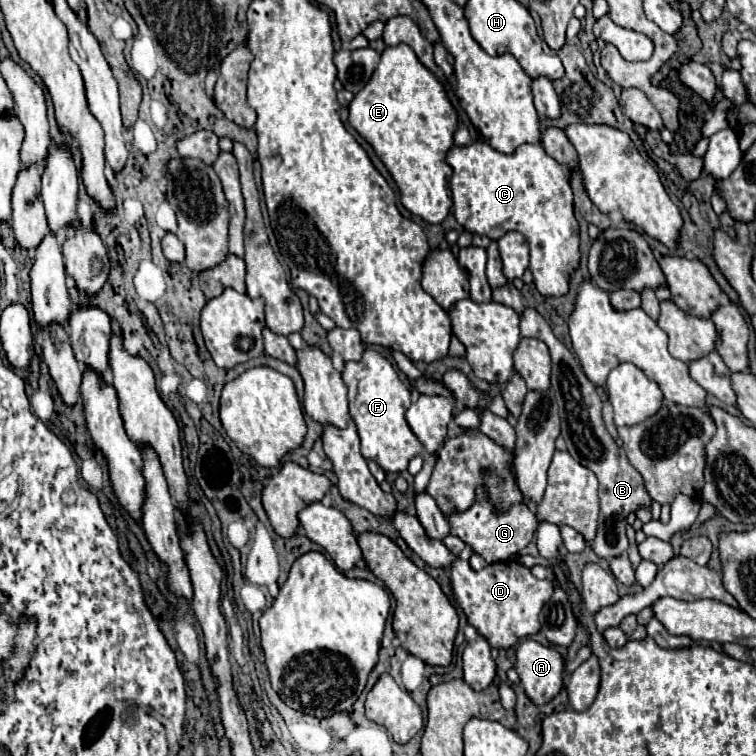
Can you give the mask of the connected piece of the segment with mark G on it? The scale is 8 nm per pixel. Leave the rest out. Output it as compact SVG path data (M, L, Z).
M485 485L477 487L475 503L467 511L453 511L447 517L451 525L451 535L459 537L465 541L475 553L479 553L487 563L497 563L497 561L507 561L511 555L519 553L529 545L533 539L533 533L537 529L537 519L535 515L527 509L525 503L515 503L507 511L499 511L495 503L489 497L489 491Z

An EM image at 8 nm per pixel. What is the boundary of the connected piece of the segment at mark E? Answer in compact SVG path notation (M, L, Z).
M401 43L397 47L387 47L381 53L381 63L377 65L373 77L349 103L349 123L385 163L387 171L391 173L401 191L403 207L429 223L441 223L453 205L449 193L453 169L447 165L445 155L453 147L453 133L457 129L457 111L451 105L445 87L417 59L415 51L409 45Z

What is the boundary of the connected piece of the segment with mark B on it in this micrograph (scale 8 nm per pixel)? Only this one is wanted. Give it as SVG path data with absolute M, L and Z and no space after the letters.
M525 307L521 313L521 335L537 337L547 343L551 351L553 371L551 371L551 389L555 391L561 415L561 437L567 443L569 455L581 465L589 467L599 479L599 499L601 499L601 525L597 529L597 537L593 541L593 551L603 559L619 557L627 551L629 541L625 535L627 515L635 511L639 505L651 505L651 497L643 487L643 477L629 465L627 455L621 447L615 445L611 435L605 431L605 423L601 419L601 399L595 391L595 385L585 377L581 363L573 357L573 353L553 335L551 327L543 319L541 313L533 307Z

